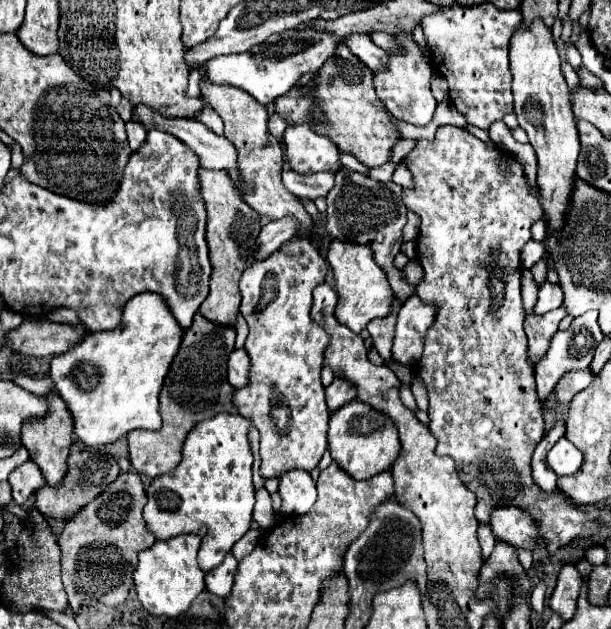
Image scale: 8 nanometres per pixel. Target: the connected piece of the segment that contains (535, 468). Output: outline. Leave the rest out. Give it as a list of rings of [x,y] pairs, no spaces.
[[[558,418],[554,428],[550,428],[550,432],[542,438],[542,442],[536,446],[534,456],[532,456],[532,478],[534,482],[544,490],[544,492],[554,492],[556,490],[556,474],[552,472],[552,468],[548,468],[548,464],[544,462],[548,450],[556,444],[556,440],[564,436],[564,422]]]

